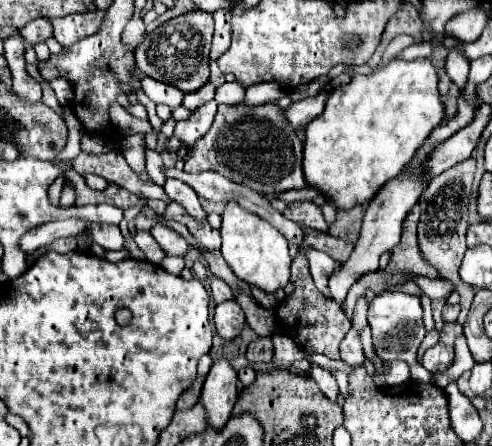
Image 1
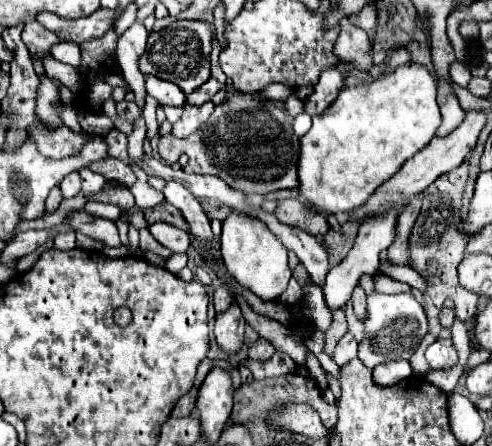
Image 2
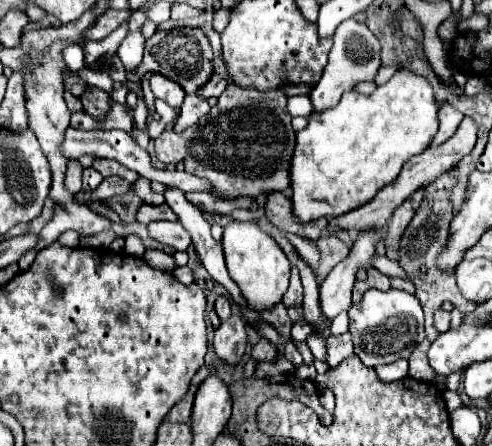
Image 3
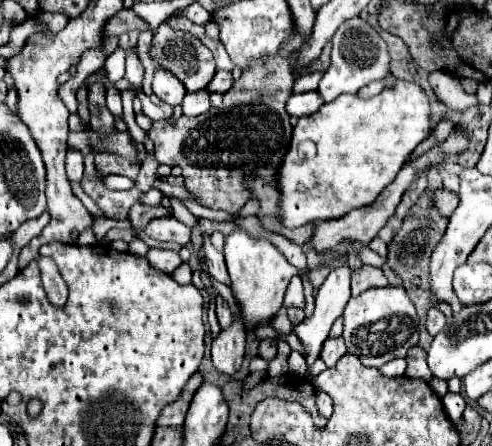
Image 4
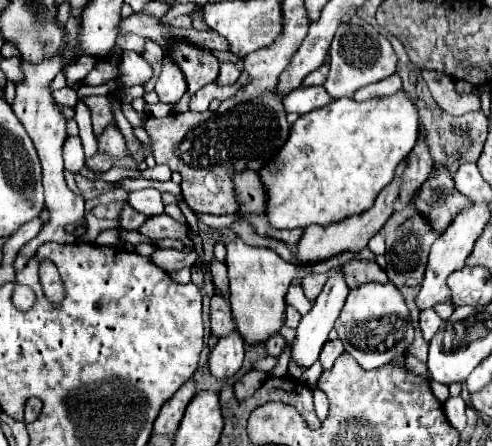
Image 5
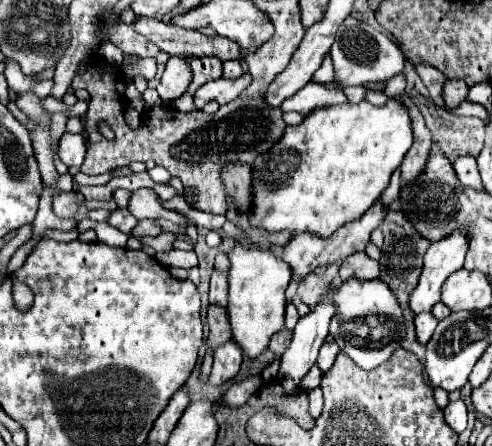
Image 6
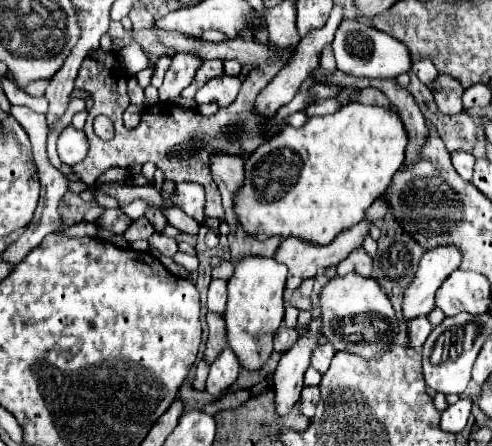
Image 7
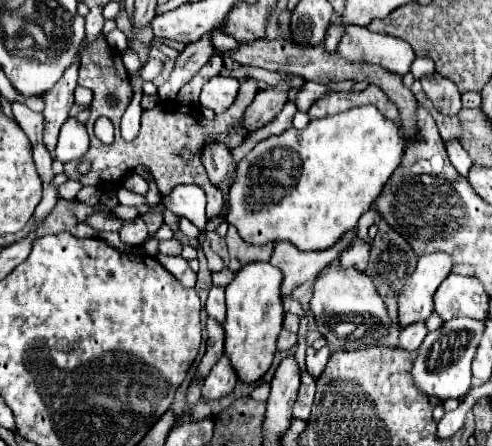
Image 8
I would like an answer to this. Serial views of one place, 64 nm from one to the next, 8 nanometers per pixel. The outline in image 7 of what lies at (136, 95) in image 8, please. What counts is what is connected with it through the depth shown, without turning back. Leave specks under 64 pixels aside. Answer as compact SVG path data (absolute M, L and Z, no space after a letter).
M130 104L123 115L124 125L128 129L135 128L140 123L142 112L136 105Z

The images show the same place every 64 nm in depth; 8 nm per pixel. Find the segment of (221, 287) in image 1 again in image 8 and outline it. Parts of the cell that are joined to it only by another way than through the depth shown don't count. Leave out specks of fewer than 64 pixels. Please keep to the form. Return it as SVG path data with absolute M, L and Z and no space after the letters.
M208 318L206 330L208 330L206 354L204 354L202 362L196 368L196 372L198 372L200 378L206 378L208 372L212 370L212 366L216 364L216 360L220 360L220 356L224 354L224 328L222 328L222 324L218 324L216 320Z

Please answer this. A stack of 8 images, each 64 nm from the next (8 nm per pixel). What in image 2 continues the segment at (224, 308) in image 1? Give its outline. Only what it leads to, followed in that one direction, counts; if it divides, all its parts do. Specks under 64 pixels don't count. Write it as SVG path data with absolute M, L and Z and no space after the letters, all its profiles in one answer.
M232 304L224 314L216 314L214 336L216 336L218 348L226 354L240 352L244 344L244 326L246 322L238 304Z

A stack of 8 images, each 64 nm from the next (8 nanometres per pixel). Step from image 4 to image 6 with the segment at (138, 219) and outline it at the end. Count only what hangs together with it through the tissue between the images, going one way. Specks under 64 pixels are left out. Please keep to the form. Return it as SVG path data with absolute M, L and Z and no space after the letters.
M116 208L116 210L112 210L112 214L108 218L108 224L114 226L114 228L118 228L124 234L130 234L130 230L136 226L136 222L138 220L130 214L128 208Z

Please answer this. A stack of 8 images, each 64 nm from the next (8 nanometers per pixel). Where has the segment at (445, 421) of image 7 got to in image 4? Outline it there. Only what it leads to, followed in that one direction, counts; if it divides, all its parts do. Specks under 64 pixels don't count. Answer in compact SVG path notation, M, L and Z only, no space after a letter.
M448 392L448 394L442 398L442 404L444 404L444 410L446 410L446 414L448 414L448 418L450 418L452 422L458 422L458 420L462 418L462 412L464 412L466 402L464 402L464 398L462 398L460 394Z

